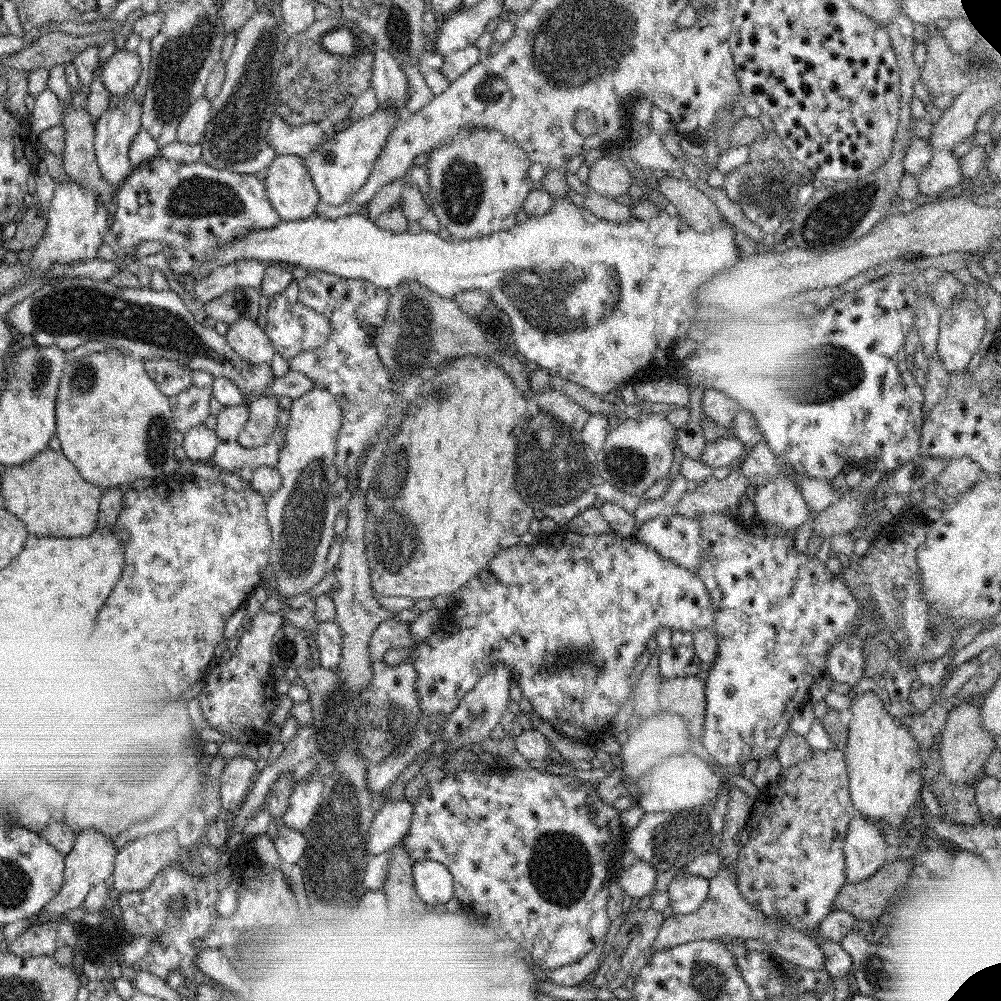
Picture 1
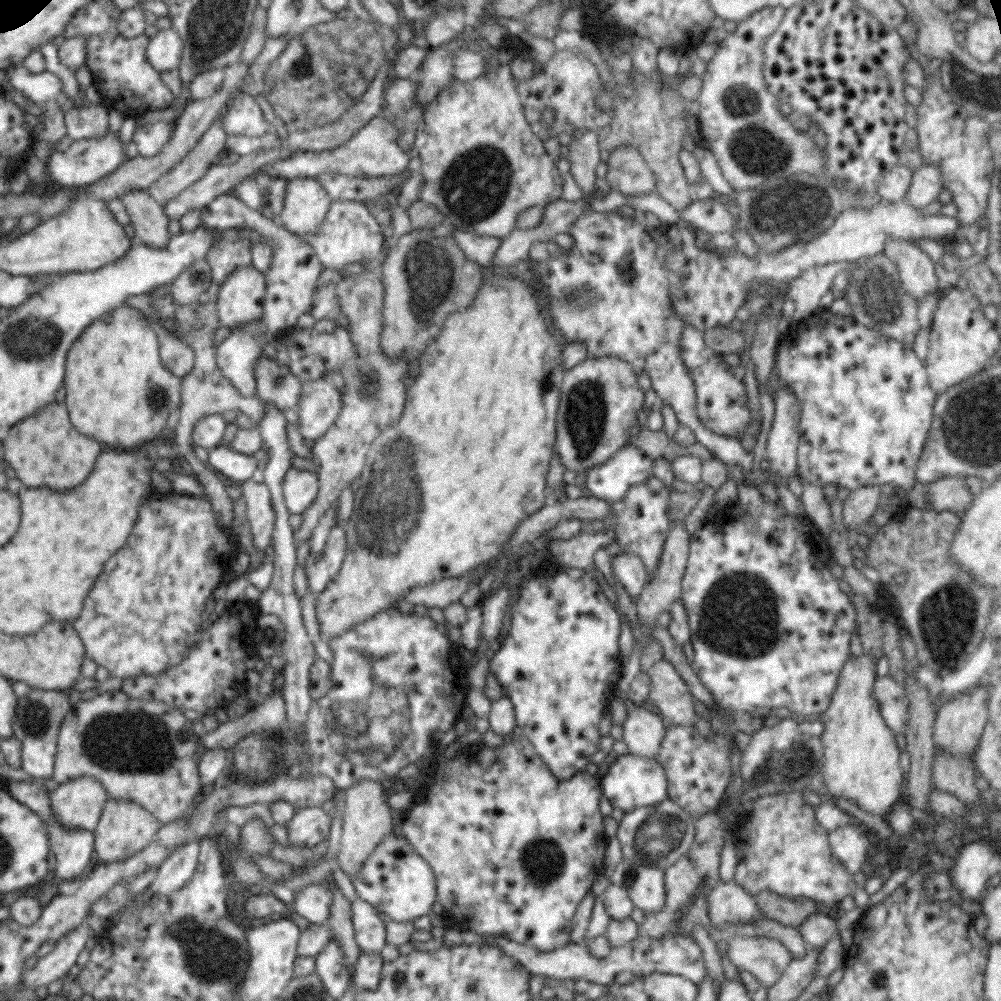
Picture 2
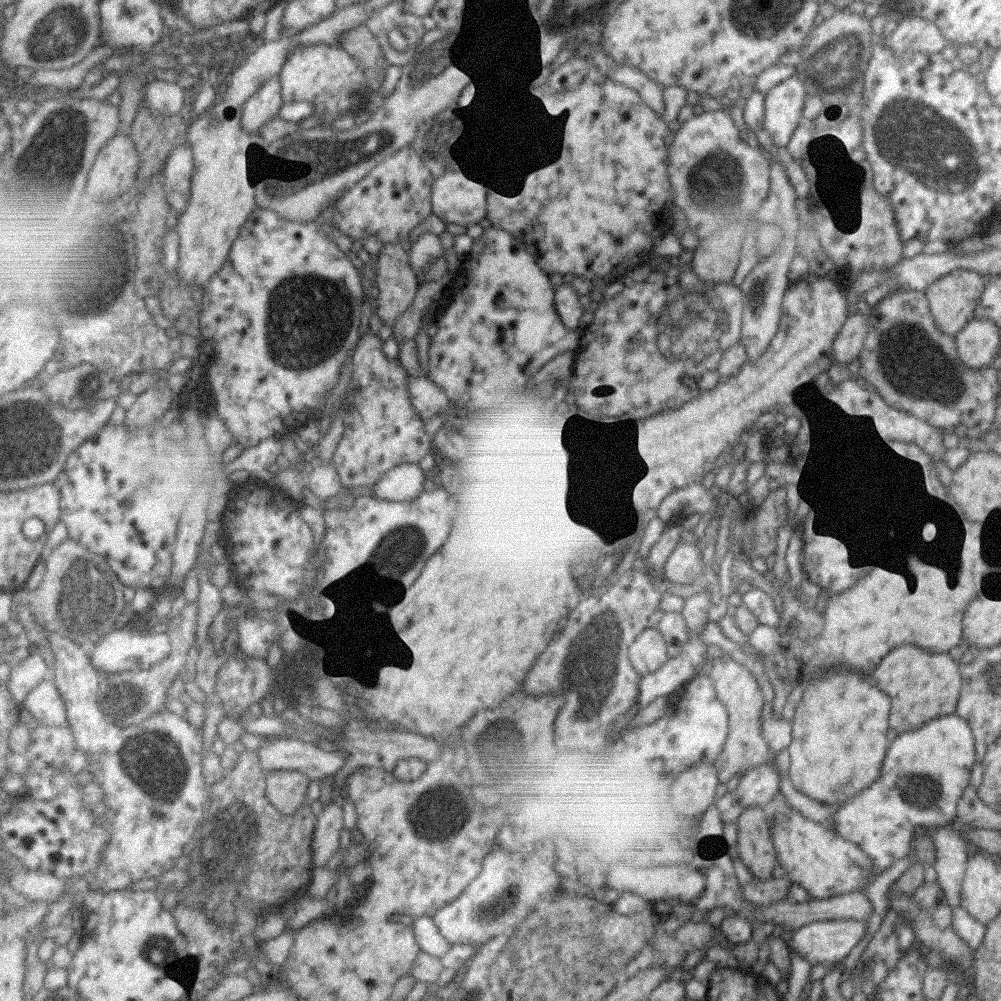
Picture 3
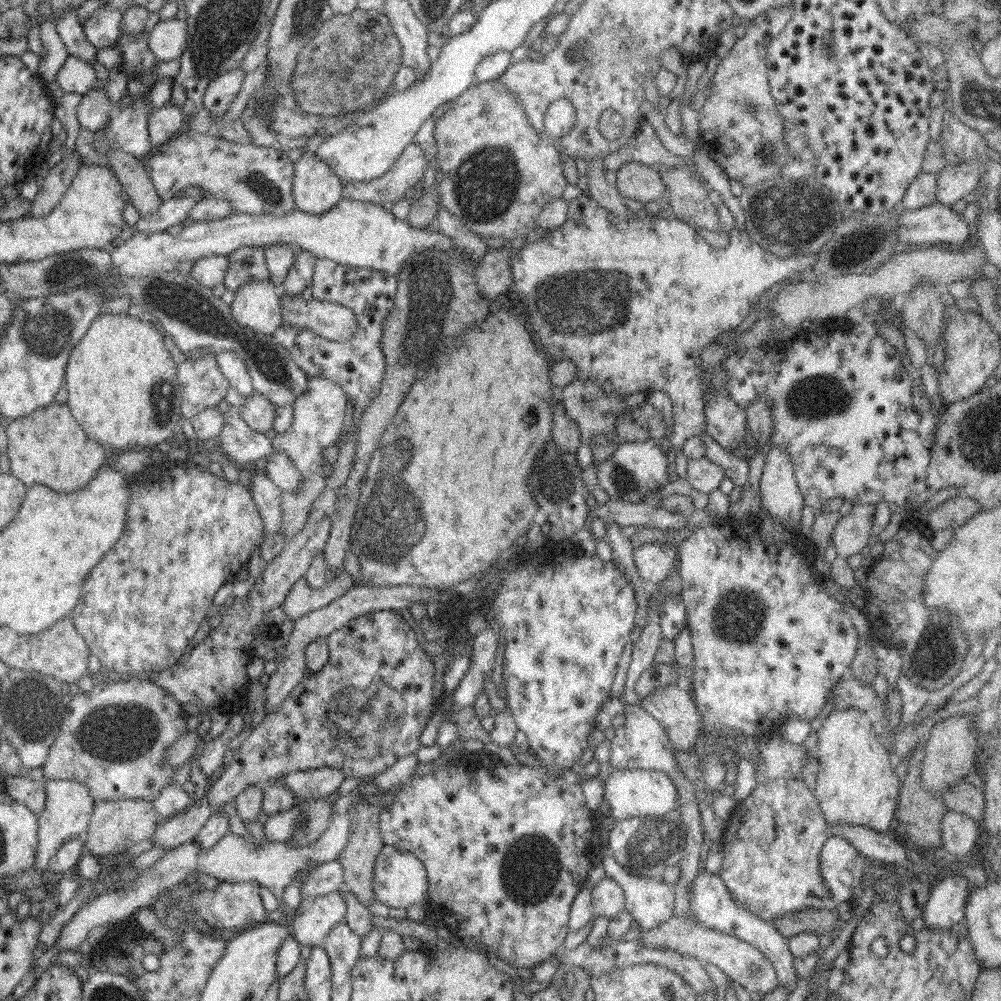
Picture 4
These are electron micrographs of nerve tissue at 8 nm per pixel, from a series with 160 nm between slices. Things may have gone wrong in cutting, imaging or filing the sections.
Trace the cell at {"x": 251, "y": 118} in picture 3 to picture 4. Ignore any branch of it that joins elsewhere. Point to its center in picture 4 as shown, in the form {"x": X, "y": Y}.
{"x": 843, "y": 866}

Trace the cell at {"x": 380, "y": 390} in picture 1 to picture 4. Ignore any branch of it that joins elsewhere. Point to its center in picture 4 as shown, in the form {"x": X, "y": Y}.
{"x": 357, "y": 364}

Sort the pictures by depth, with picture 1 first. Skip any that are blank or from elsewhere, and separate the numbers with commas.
1, 4, 2, 3

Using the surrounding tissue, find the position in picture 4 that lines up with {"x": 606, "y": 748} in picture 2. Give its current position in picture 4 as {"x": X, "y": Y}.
{"x": 601, "y": 750}

